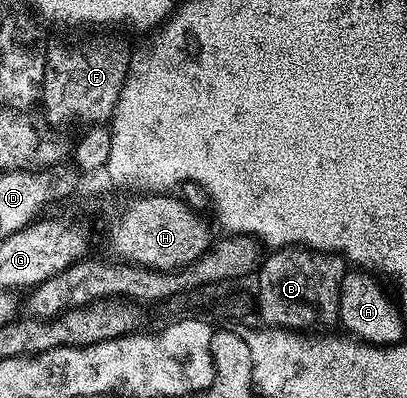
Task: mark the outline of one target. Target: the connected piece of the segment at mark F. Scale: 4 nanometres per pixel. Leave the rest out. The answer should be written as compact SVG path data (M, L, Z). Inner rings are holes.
M97 37L78 45L50 44L39 98L46 119L53 125L69 125L72 121L108 122L129 74L130 56L131 45L121 37Z

